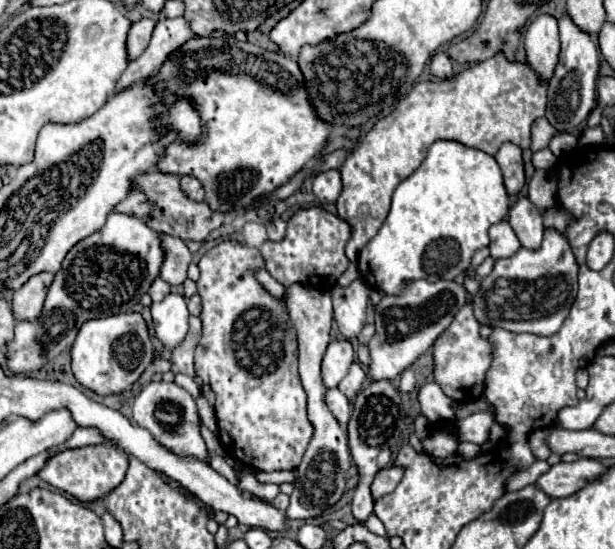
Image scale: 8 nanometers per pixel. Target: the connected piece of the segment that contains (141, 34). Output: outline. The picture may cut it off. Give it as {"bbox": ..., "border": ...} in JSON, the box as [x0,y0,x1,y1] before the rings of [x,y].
{"bbox":[126,19,156,61],"border":[[[140,19],[138,23],[134,23],[128,31],[128,41],[126,41],[126,47],[128,47],[128,59],[134,61],[138,59],[144,49],[148,47],[150,43],[150,37],[152,37],[152,31],[156,27],[156,21],[154,19]]]}

